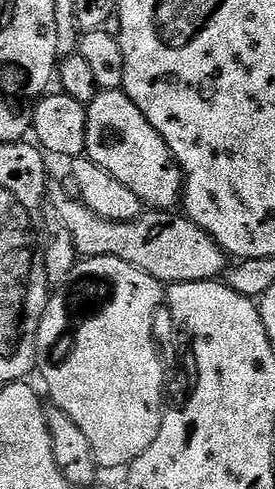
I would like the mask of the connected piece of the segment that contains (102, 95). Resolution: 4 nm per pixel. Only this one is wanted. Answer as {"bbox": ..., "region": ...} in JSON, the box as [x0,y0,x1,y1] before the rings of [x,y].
{"bbox":[85,91,184,210],"region":[[[99,91],[97,98],[86,109],[85,155],[100,170],[104,170],[141,200],[150,210],[174,210],[179,207],[184,181],[182,169],[174,161],[164,138],[140,114],[126,93]]]}

